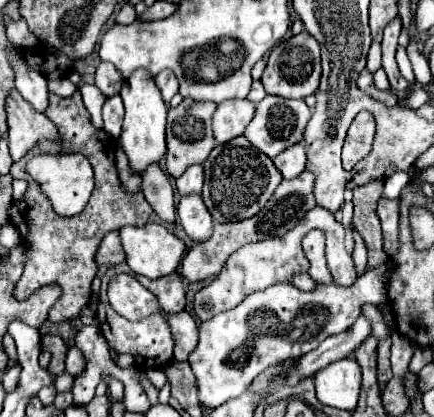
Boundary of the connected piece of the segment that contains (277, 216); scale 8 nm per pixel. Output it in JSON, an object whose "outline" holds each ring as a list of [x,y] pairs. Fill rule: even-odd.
{"outline":[[[303,171],[299,177],[295,177],[291,181],[281,181],[281,185],[275,189],[273,197],[267,201],[265,209],[259,215],[255,215],[251,219],[245,219],[245,221],[239,221],[239,223],[223,223],[223,225],[215,223],[211,239],[193,245],[189,249],[189,253],[183,257],[181,275],[189,283],[215,277],[221,271],[221,267],[227,261],[227,257],[231,253],[235,253],[241,245],[253,243],[253,241],[261,241],[261,239],[267,239],[267,237],[285,235],[289,229],[293,229],[305,217],[305,213],[311,207],[315,207],[315,199],[313,199],[311,189],[313,189],[313,177],[311,177],[311,173]]]}

